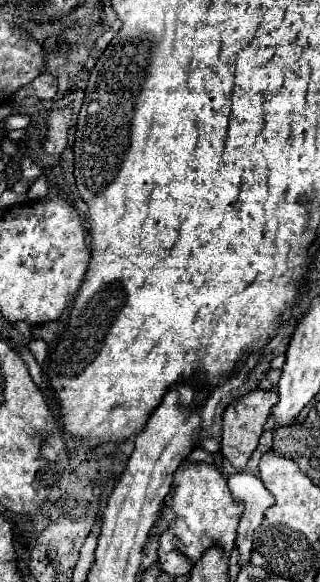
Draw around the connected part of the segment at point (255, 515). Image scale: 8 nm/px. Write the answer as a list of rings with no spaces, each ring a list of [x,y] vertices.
[[[247,471],[233,473],[227,479],[229,479],[229,489],[233,497],[245,505],[245,511],[239,519],[239,529],[237,529],[237,547],[241,553],[239,561],[245,563],[249,561],[253,531],[263,521],[265,511],[273,505],[275,497],[269,493],[269,489],[265,489],[263,481],[253,473],[247,473]]]

